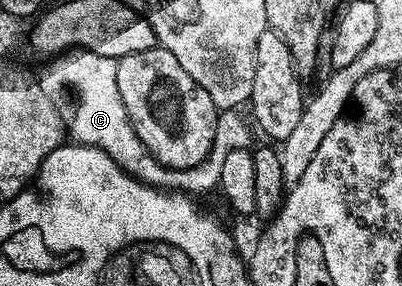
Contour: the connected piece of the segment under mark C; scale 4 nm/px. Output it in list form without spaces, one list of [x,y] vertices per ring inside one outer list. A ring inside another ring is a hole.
[[[69,51],[58,56],[49,69],[49,81],[53,85],[70,85],[77,92],[77,106],[73,109],[73,118],[68,118],[67,133],[76,144],[91,145],[101,149],[129,176],[144,185],[168,187],[184,194],[205,193],[208,189],[216,190],[221,183],[223,159],[236,149],[249,149],[249,129],[237,111],[221,111],[217,114],[217,130],[213,140],[213,150],[195,167],[190,169],[171,169],[156,161],[147,151],[129,121],[119,95],[117,82],[118,58],[95,55],[88,51]]]

